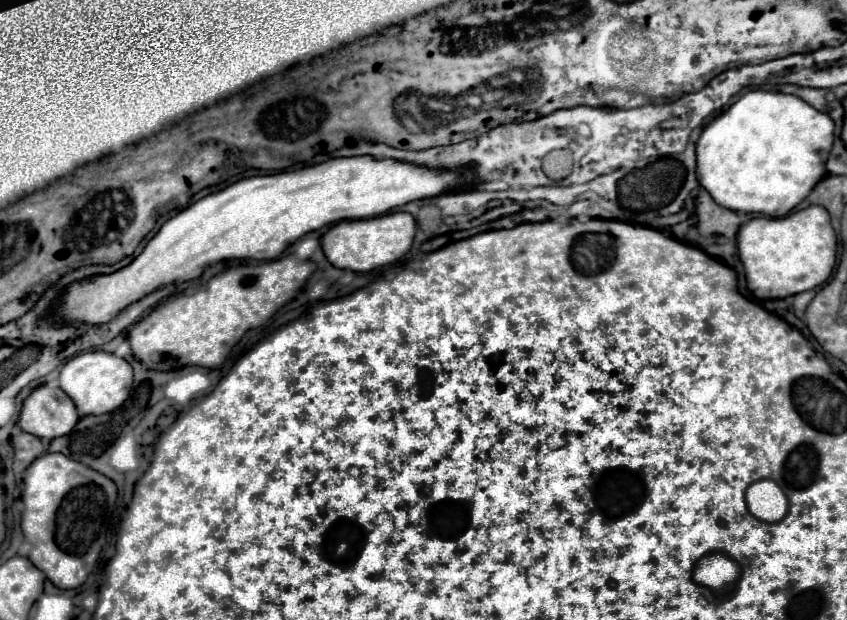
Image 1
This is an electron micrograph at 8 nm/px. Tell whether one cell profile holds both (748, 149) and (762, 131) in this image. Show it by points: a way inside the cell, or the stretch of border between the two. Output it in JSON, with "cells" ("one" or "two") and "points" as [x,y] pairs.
{"cells":"one","points":[[758,141]]}

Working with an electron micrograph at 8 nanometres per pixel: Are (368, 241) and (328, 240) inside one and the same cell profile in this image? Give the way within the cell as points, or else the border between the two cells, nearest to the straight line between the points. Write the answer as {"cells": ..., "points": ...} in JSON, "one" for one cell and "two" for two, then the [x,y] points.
{"cells":"one","points":[[372,232]]}

